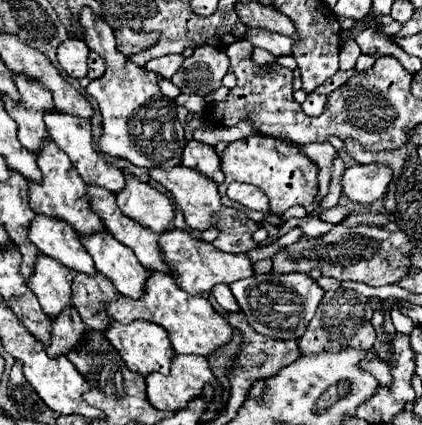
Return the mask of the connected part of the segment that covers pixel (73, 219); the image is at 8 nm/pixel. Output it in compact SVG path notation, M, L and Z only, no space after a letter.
M46 138L40 146L40 150L36 152L36 162L38 168L42 170L42 184L30 184L28 180L28 196L30 196L30 208L36 214L44 214L44 216L54 216L60 218L64 222L68 222L78 234L94 234L104 230L102 220L92 212L88 198L86 198L86 184L84 180L78 176L76 168L72 166L70 158L66 156L66 152L62 152L54 140Z

